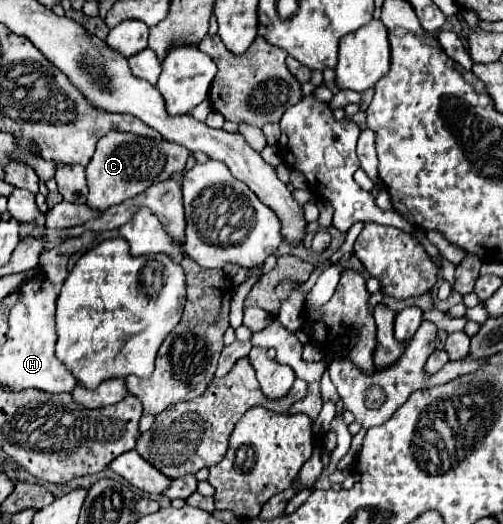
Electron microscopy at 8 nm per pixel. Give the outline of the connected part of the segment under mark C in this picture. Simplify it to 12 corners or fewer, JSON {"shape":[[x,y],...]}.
{"shape":[[126,132],[98,140],[88,206],[106,210],[182,172],[192,152]]}

